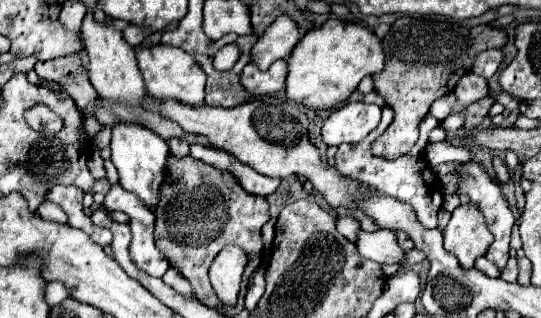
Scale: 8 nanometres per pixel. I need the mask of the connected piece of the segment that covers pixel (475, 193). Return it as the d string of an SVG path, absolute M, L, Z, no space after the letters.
M468 162L468 164L458 164L456 166L456 174L460 176L458 178L458 192L456 194L464 194L470 198L470 202L482 212L484 220L486 220L486 226L488 230L494 234L494 242L490 244L488 252L486 252L486 258L492 260L494 264L498 264L498 268L504 268L506 262L508 262L508 250L510 250L510 232L512 232L512 226L516 222L514 218L514 212L510 210L508 206L508 200L500 188L500 184L496 182L496 178L492 178L486 168L482 164L474 164L474 162Z

